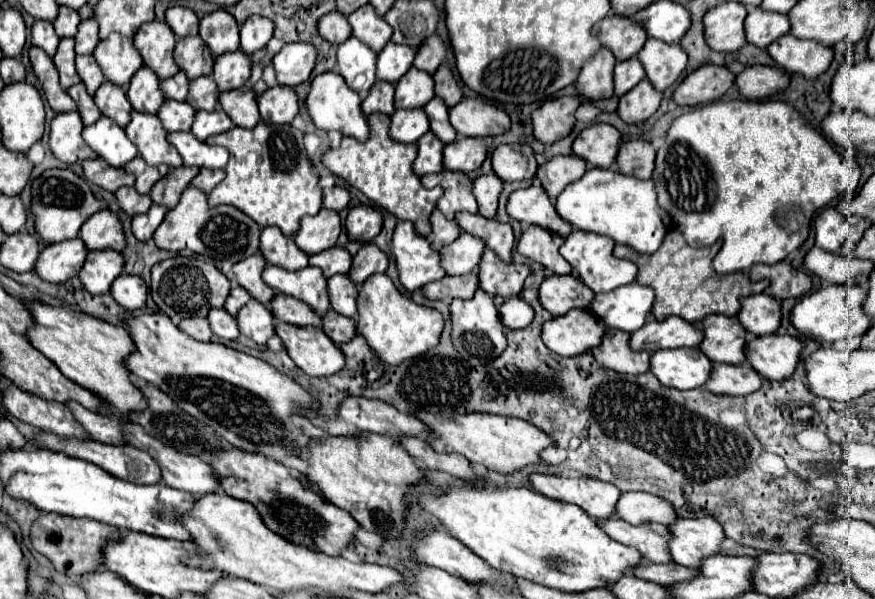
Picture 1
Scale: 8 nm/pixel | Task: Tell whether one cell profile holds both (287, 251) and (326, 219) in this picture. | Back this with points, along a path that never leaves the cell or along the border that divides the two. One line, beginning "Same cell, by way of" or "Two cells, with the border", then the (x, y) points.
Two cells, with the border (293, 236), (295, 239), (295, 244), (305, 254), (308, 254), (309, 256)

